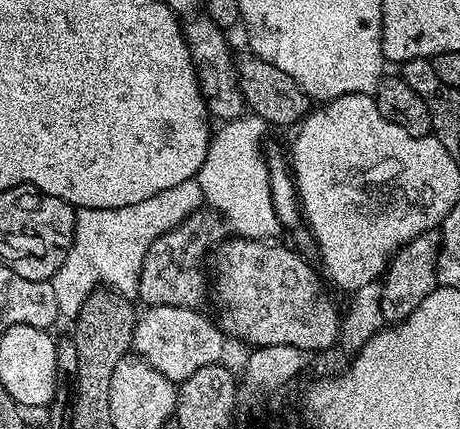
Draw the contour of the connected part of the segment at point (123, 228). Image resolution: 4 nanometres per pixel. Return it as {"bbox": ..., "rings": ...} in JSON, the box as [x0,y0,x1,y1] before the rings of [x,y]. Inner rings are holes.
{"bbox":[50,137,283,319],"rings":[[[217,137],[210,140],[203,167],[196,178],[185,180],[176,187],[169,187],[158,195],[145,199],[142,203],[119,208],[83,208],[76,210],[75,235],[71,250],[59,271],[50,278],[54,296],[59,304],[61,317],[75,319],[83,303],[97,288],[110,288],[114,292],[135,293],[143,261],[155,239],[173,230],[183,219],[196,213],[202,205],[212,207],[225,218],[226,226],[234,234],[246,237],[248,233],[265,233],[265,229],[283,229],[279,219],[273,221],[275,209],[271,207],[271,183],[269,182],[269,162],[266,154],[261,154],[261,141],[257,137]]]}

